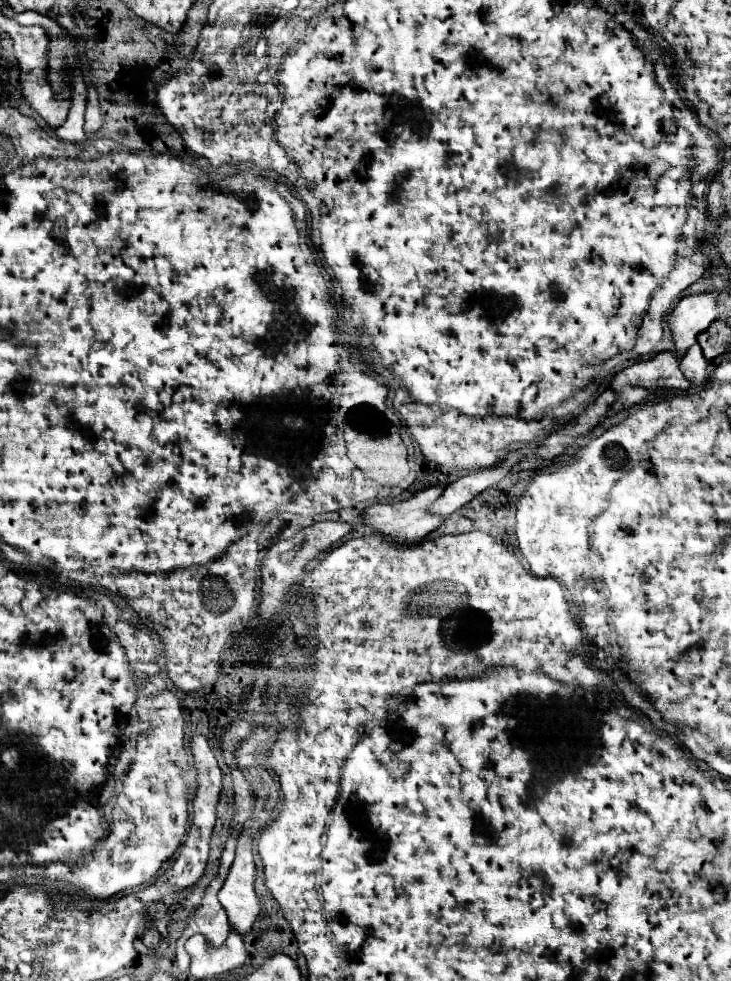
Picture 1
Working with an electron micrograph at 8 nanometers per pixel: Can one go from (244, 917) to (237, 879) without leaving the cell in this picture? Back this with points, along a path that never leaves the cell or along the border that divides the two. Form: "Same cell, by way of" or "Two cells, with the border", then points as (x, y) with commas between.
Same cell, by way of (249, 897)

